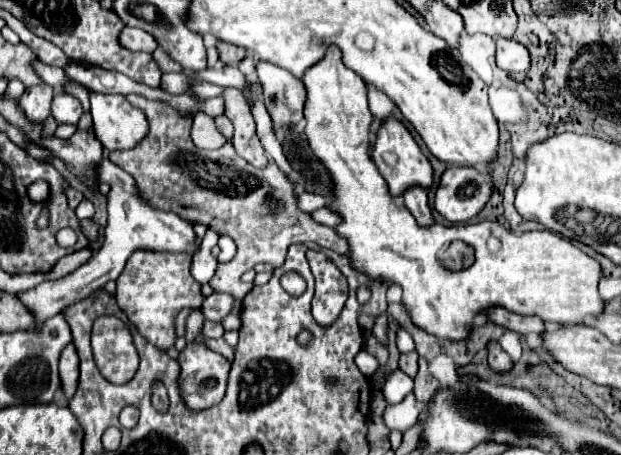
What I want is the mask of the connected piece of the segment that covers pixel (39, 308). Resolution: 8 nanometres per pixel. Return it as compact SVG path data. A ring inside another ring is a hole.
M103 158L97 166L97 182L105 182L111 186L109 190L109 198L107 198L107 210L109 210L109 222L105 228L105 240L101 244L101 248L97 250L97 254L93 254L93 258L83 264L81 268L77 268L75 272L71 272L69 276L63 276L59 280L49 280L43 282L39 286L35 286L29 292L19 294L21 302L35 312L35 318L39 322L45 322L47 318L57 316L59 312L63 312L65 308L85 300L89 294L93 294L95 290L103 288L107 282L117 280L117 276L121 274L121 270L125 268L127 258L137 252L137 250L151 250L151 252L185 252L185 254L195 254L199 250L197 246L197 236L193 232L193 226L185 220L181 220L177 214L173 212L161 212L161 210L153 210L149 208L145 202L139 200L137 196L137 188L133 184L133 178L123 172L117 164L113 164L109 158Z

